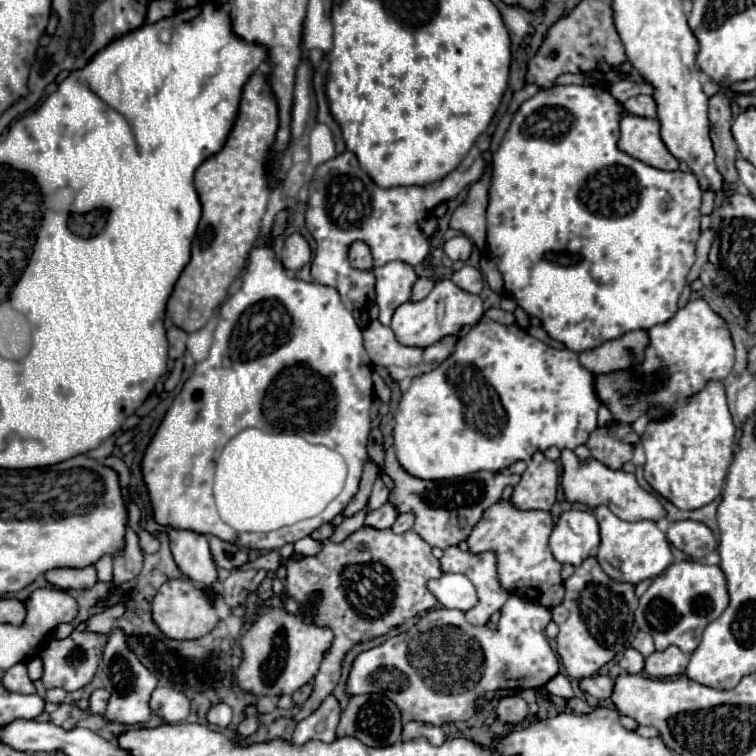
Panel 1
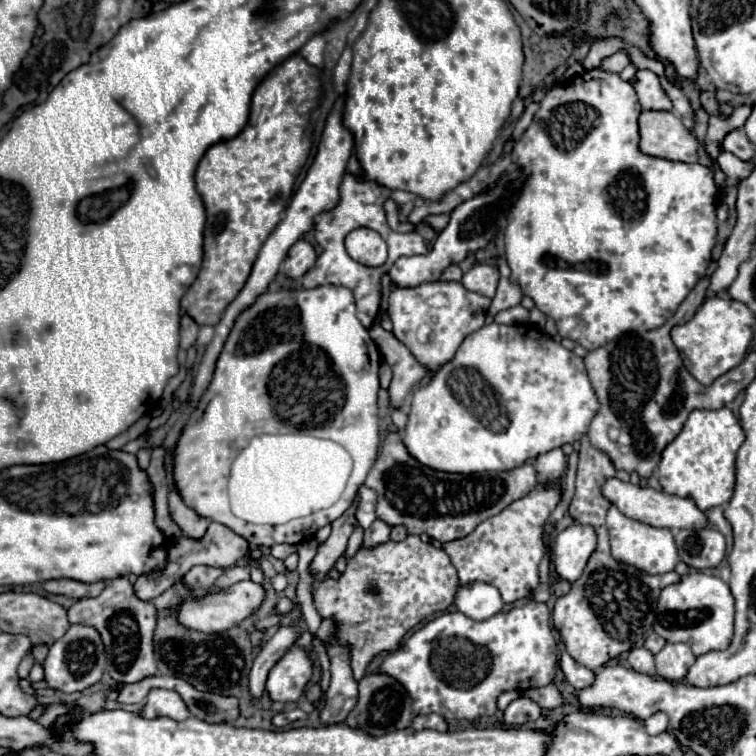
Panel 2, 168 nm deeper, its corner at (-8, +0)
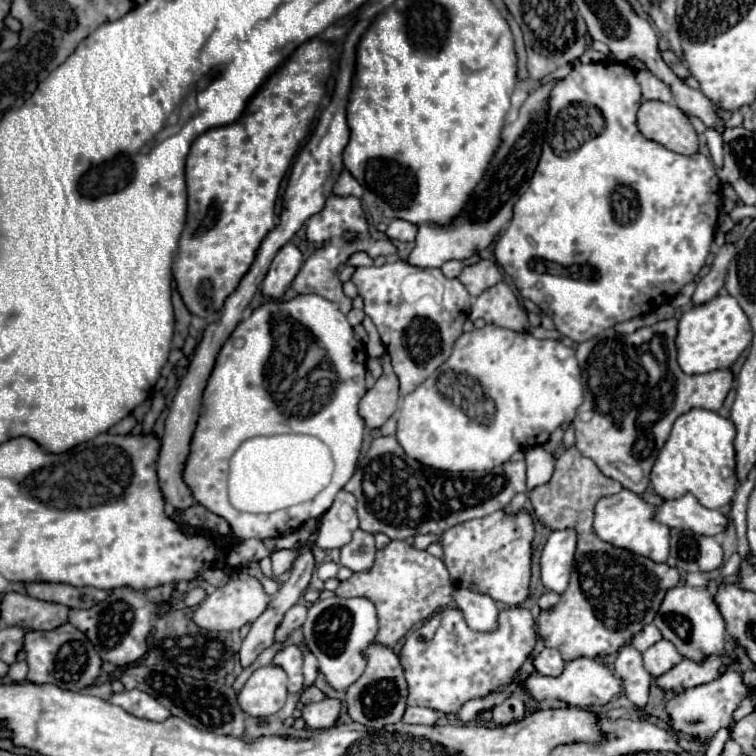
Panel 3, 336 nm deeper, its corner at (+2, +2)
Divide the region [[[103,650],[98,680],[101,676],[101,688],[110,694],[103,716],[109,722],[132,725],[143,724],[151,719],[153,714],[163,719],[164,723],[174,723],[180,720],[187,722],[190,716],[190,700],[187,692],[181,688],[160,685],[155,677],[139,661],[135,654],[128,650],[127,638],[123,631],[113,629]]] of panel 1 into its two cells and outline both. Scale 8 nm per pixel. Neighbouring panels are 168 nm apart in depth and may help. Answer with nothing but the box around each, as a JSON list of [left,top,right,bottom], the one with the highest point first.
[[98,629,159,725],[150,684,190,723]]

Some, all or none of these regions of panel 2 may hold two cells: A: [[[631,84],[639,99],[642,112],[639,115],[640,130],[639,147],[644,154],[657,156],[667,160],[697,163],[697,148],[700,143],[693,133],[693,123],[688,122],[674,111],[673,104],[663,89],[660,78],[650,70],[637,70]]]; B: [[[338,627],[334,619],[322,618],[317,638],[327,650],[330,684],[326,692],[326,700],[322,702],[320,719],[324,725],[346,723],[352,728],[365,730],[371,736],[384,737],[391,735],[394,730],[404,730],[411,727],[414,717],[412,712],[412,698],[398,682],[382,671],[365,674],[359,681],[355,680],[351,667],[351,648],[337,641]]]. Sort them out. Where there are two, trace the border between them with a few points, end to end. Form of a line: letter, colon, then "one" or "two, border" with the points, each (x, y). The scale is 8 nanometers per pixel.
A: two, border (642, 111), (644, 109), (667, 109), (673, 111)
B: two, border (358, 681), (357, 699), (344, 722)

